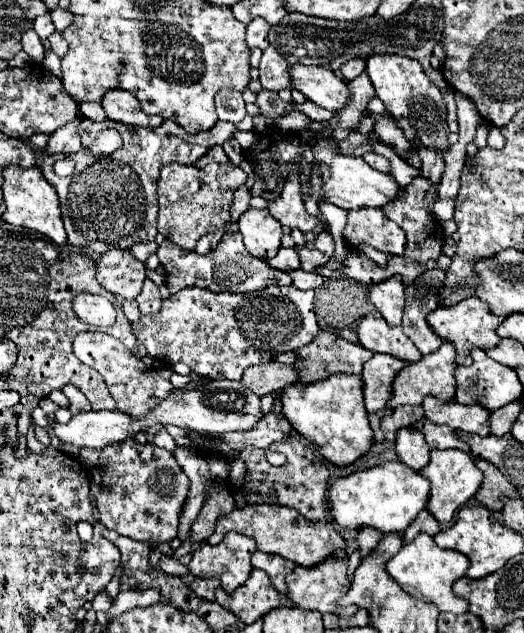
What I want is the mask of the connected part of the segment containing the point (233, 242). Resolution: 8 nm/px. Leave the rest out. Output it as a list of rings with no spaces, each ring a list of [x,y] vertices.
[[[225,232],[223,240],[215,250],[201,256],[197,252],[189,252],[169,240],[163,240],[157,248],[157,256],[161,260],[161,266],[165,268],[165,286],[171,294],[183,290],[183,288],[207,288],[213,292],[255,292],[267,286],[289,286],[291,276],[287,272],[271,268],[265,260],[259,260],[251,256],[243,244],[243,238],[239,234]]]

